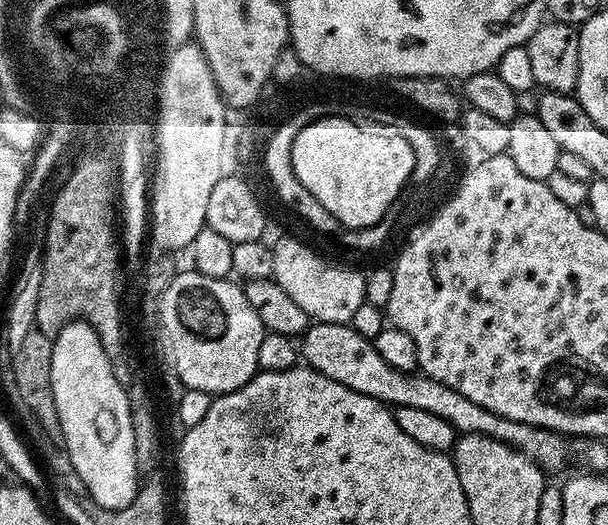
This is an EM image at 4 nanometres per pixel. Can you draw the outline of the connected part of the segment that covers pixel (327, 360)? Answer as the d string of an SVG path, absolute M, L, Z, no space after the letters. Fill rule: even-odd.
M325 321L309 324L308 329L299 338L298 353L307 368L326 375L326 379L334 379L334 383L342 383L342 387L350 387L350 391L358 391L358 395L370 395L370 399L378 399L389 407L401 405L430 411L438 415L438 419L449 421L460 435L474 433L498 439L502 443L514 446L522 455L529 457L539 469L549 474L558 472L568 461L569 438L565 434L554 433L551 429L540 429L536 425L518 423L502 415L494 415L494 411L478 407L478 403L466 399L466 395L458 395L454 387L446 387L446 383L438 383L438 379L430 379L419 371L390 367L390 363L386 363L386 359L378 355L375 344L358 335L358 331L354 331L351 324L339 325Z

